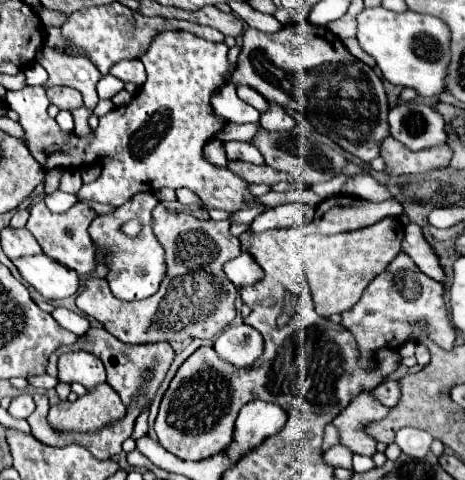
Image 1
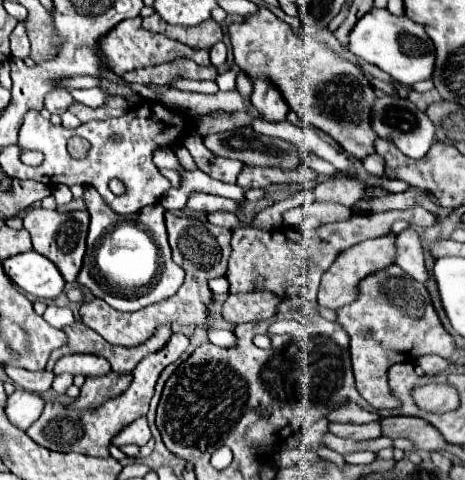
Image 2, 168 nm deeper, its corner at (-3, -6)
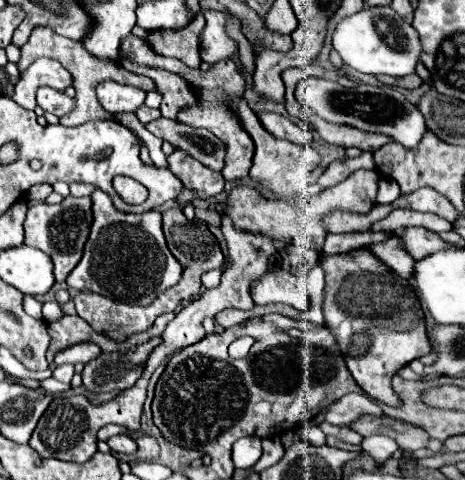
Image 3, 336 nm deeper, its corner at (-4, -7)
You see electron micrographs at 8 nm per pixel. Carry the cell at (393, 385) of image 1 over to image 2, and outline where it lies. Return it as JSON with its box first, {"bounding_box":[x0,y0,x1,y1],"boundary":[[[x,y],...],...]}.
{"bounding_box":[325,402,379,424],"boundary":[[[345,402],[343,406],[331,410],[331,414],[325,414],[325,418],[329,422],[351,422],[351,424],[367,424],[371,420],[379,420],[377,414],[363,410],[353,402]]]}

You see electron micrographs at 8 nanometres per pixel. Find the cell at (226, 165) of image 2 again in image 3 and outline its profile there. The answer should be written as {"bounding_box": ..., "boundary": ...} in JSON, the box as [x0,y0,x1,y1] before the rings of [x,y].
{"bounding_box":[168,149,224,199],"boundary":[[[176,149],[168,157],[168,163],[170,163],[170,171],[176,177],[180,177],[180,181],[186,187],[196,189],[200,199],[208,199],[208,197],[214,197],[214,195],[224,191],[224,175],[222,175],[222,171],[208,169],[206,165],[198,163],[192,155],[188,155],[186,151]]]}

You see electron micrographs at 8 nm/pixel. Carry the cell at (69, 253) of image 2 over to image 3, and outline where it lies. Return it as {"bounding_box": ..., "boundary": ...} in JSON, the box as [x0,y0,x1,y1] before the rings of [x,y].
{"bounding_box":[24,197,92,283],"boundary":[[[66,197],[62,203],[58,205],[48,205],[48,203],[36,203],[28,207],[26,213],[26,221],[24,221],[24,243],[28,247],[36,247],[40,251],[44,251],[46,255],[50,255],[52,263],[54,263],[54,277],[58,283],[64,283],[68,273],[78,265],[80,257],[82,257],[82,249],[84,243],[88,239],[90,233],[90,225],[92,225],[92,211],[90,211],[90,197]]]}

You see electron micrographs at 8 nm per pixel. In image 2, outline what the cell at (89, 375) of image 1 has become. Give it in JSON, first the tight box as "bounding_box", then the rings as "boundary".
{"bounding_box":[53,354,111,376],"boundary":[[[71,354],[71,356],[63,356],[59,358],[59,362],[55,364],[53,372],[55,374],[83,374],[83,376],[101,376],[107,374],[111,370],[109,362],[103,356],[91,356],[91,354]]]}

